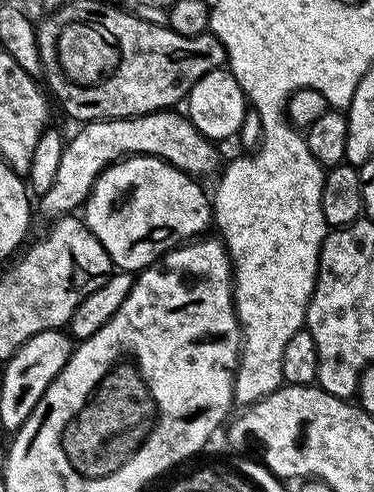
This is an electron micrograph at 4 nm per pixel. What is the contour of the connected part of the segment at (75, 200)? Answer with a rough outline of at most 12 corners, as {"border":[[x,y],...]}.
{"border":[[171,108],[79,125],[37,199],[49,220],[85,207],[123,156],[163,158],[195,180],[219,147]]}

